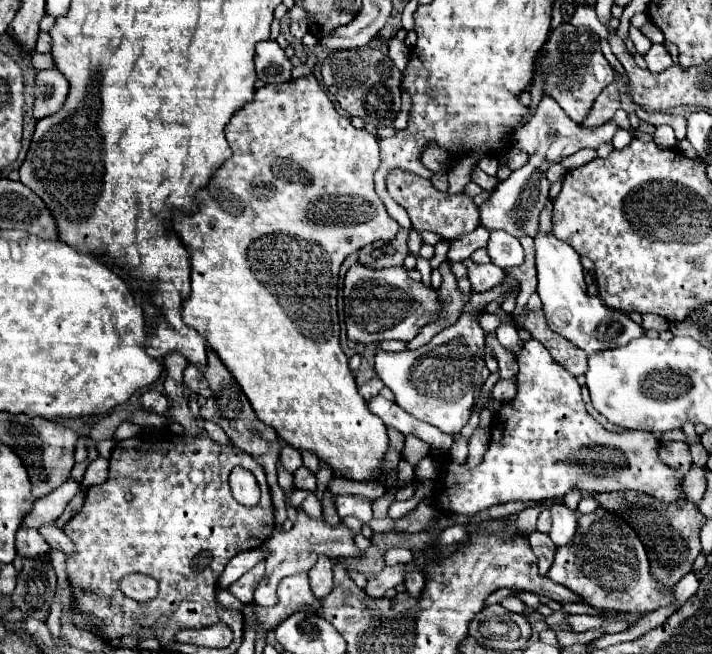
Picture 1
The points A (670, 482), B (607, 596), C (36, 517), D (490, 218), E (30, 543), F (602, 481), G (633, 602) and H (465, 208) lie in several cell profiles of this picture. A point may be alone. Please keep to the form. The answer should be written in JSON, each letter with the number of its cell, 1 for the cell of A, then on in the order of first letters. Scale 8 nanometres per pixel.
{"A":1,"B":2,"C":3,"D":4,"E":5,"F":1,"G":2,"H":6}

